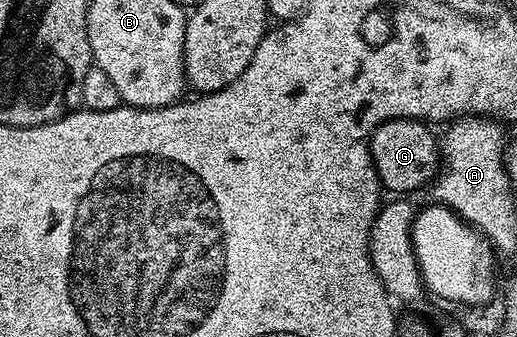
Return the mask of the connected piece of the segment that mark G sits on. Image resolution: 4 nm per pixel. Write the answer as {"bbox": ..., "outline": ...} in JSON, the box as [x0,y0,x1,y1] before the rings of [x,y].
{"bbox":[372,117,442,195],"outline":[[[399,117],[382,123],[372,133],[372,165],[376,169],[379,184],[383,188],[385,185],[392,195],[412,195],[408,193],[422,188],[424,184],[427,186],[437,176],[442,149],[437,134],[435,137],[428,129],[431,128],[425,122]]]}

